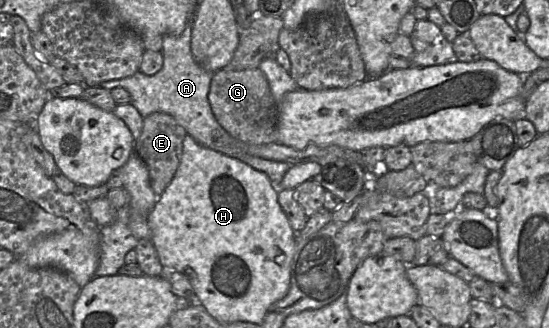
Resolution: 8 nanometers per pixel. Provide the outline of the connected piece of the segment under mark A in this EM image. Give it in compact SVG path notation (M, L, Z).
M192 22L188 23L184 31L178 36L163 36L161 51L163 66L156 74L146 75L137 72L127 78L103 82L99 86L109 90L115 87L124 88L131 95L130 103L139 111L142 117L145 118L154 112L163 112L173 116L186 129L187 134L200 145L236 158L254 169L264 172L268 175L272 184L279 188L285 173L292 164L252 156L237 148L238 140L221 127L212 112L208 93L213 73L205 71L194 60L191 52L191 35Z

